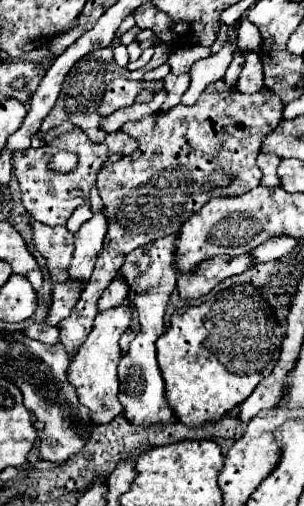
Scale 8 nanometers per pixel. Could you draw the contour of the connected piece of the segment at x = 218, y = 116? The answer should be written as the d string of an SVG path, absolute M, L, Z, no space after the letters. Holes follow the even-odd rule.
M218 80L202 92L194 106L178 104L168 114L154 114L138 122L126 122L120 128L128 136L140 140L140 150L110 164L110 168L102 168L98 174L96 186L104 204L108 232L88 286L82 290L70 318L62 320L58 328L60 342L64 344L70 360L92 330L98 314L98 298L116 278L116 272L128 252L152 240L176 234L180 226L210 198L242 196L260 184L256 156L264 136L268 136L276 124L280 124L280 112L284 108L276 92L270 92L272 98L266 98L264 92L266 90L256 94L240 94L234 88L228 88L224 80ZM216 168L230 170L236 176L236 182L232 182L228 188L200 192L200 180L204 180L204 176Z

